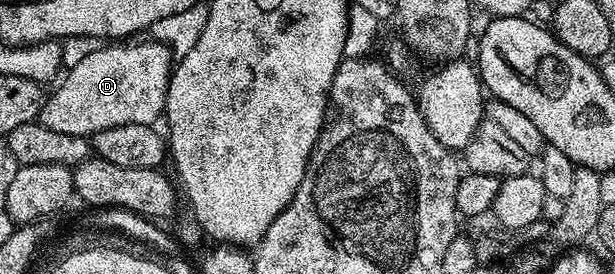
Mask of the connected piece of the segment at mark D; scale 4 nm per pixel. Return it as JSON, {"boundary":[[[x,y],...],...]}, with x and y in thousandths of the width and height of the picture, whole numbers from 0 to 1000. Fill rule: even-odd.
{"boundary":[[[229,146],[159,164],[128,234],[111,245],[93,328],[75,354],[63,442],[83,482],[109,482],[130,504],[167,482],[167,467],[193,467],[193,453],[250,456],[268,394],[285,212],[263,153],[223,150]]]}

